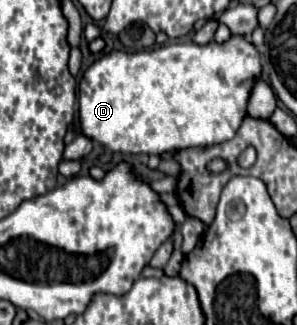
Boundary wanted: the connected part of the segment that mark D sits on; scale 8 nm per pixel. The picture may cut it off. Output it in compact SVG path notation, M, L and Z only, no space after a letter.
M231 36L223 44L209 42L207 46L197 46L193 42L177 42L177 44L159 46L159 48L153 48L153 50L143 50L143 52L133 52L133 54L113 50L113 52L105 54L103 58L95 60L85 70L85 74L79 82L79 126L81 126L81 134L87 136L89 140L95 140L95 142L103 144L111 152L123 152L123 154L157 154L157 156L161 156L161 154L173 152L173 150L203 148L203 146L221 144L221 142L231 140L235 136L235 132L241 124L241 116L245 116L245 112L247 112L247 100L249 100L249 94L251 94L251 88L253 88L253 84L259 76L261 76L259 54L257 54L255 46L251 42L247 42L243 36Z

